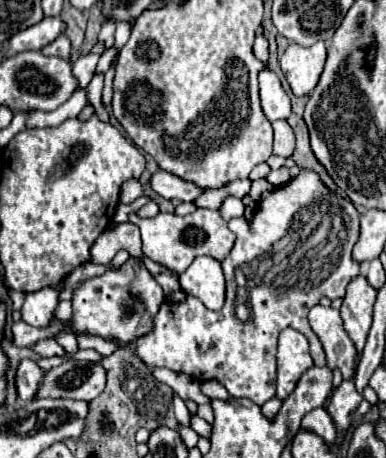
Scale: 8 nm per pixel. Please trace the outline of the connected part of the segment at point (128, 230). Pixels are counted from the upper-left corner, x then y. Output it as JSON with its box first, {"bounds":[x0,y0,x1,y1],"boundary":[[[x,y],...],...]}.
{"bounds":[91,221,167,275],"boundary":[[[125,221],[125,223],[115,223],[113,227],[105,229],[99,239],[93,243],[91,247],[91,261],[93,263],[109,263],[117,251],[121,249],[127,249],[131,257],[135,259],[141,259],[143,265],[155,275],[155,273],[161,273],[161,271],[167,271],[165,267],[153,263],[149,257],[143,255],[141,251],[141,243],[139,243],[139,231],[137,227],[133,227],[133,223]]]}

